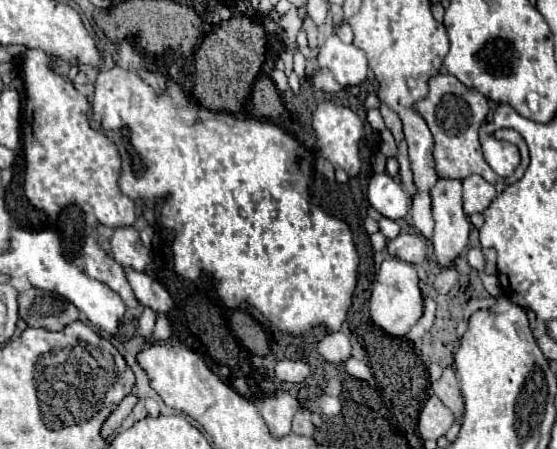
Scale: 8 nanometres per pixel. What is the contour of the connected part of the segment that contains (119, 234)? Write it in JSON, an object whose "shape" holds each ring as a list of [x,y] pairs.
{"shape":[[[132,226],[114,230],[110,240],[110,254],[122,268],[134,268],[138,272],[144,272],[150,262],[150,250],[144,248],[138,232]]]}

